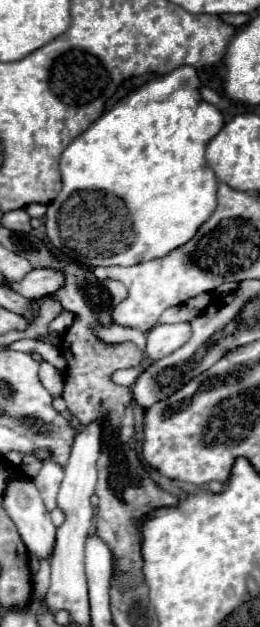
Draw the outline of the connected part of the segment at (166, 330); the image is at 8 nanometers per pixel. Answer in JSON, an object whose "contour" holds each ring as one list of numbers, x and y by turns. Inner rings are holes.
{"contour":[[174,323,174,325,156,325,148,331,148,345,146,345,146,357,152,361,158,361,176,349,180,349,188,339,192,337,190,323]]}

